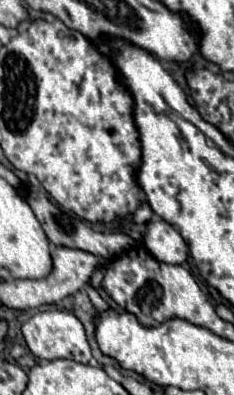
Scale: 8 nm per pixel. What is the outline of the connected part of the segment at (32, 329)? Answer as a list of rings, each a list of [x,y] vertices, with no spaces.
[[[67,310],[39,312],[21,324],[21,334],[23,334],[29,350],[41,360],[69,358],[69,360],[75,360],[81,364],[89,364],[89,360],[91,360],[91,348],[89,348],[87,336],[85,336],[85,328],[73,312],[67,312]]]

